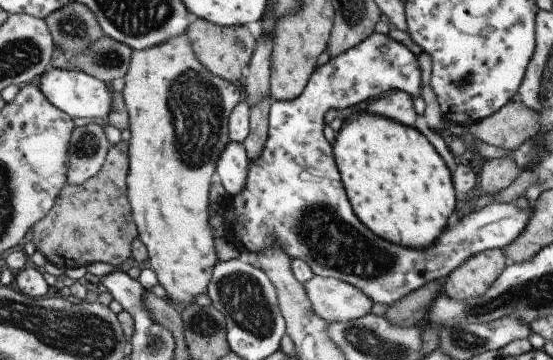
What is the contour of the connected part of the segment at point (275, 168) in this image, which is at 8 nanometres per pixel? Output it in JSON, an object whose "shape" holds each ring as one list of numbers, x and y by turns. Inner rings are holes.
{"shape":[[372,32,365,40,362,40,358,45,348,48,336,57,330,58,326,63,318,68,314,68,312,73,309,75,306,85,302,88,301,94,297,98,291,100,274,100,269,107,269,114,267,115,267,136,262,149,259,151,258,157,256,159,249,160,247,167,247,174,245,177,244,186,242,189,233,196,230,197,230,205,232,205,232,211,236,215,236,223,230,224,226,221,225,215,223,214,225,226,223,231,223,237,243,255,246,251,254,253,254,255,260,254,265,248,269,248,273,243,274,246,279,246,283,252,291,259,299,259,300,261,305,261,308,267,316,276,324,276,331,278,338,278,351,286,357,287,367,298,370,298,373,303,385,303,391,304,393,301,400,299,403,295,410,293,411,291,421,288,430,282,436,282,443,279,450,273,455,267,458,267,462,262,465,262,468,257,474,255,475,253,490,249,498,248,503,250,519,233,522,228,526,225,526,220,529,216,529,211,533,208,533,202,528,202,527,208,524,210,518,209,513,202,492,202,479,211,472,210,467,214,464,214,459,220,456,220,453,224,448,224,442,228,441,234,435,239,433,244,424,248,409,248,402,247,401,245,396,245,395,243,390,243,389,241,384,241,381,237,376,237,374,233,370,233,358,219,356,215,352,213,350,209,350,204,348,198,346,197,341,177,339,176,338,170,336,169,331,145,324,138,322,134,322,129,324,129,324,113,328,109,346,109,346,107,352,107,356,103,362,103,366,99,372,99,388,93,388,91,398,91,407,93,412,98,421,97,421,73,418,67,417,58,415,57,406,46,400,42,396,42,394,39,390,38,388,34,382,34,377,32]]}

